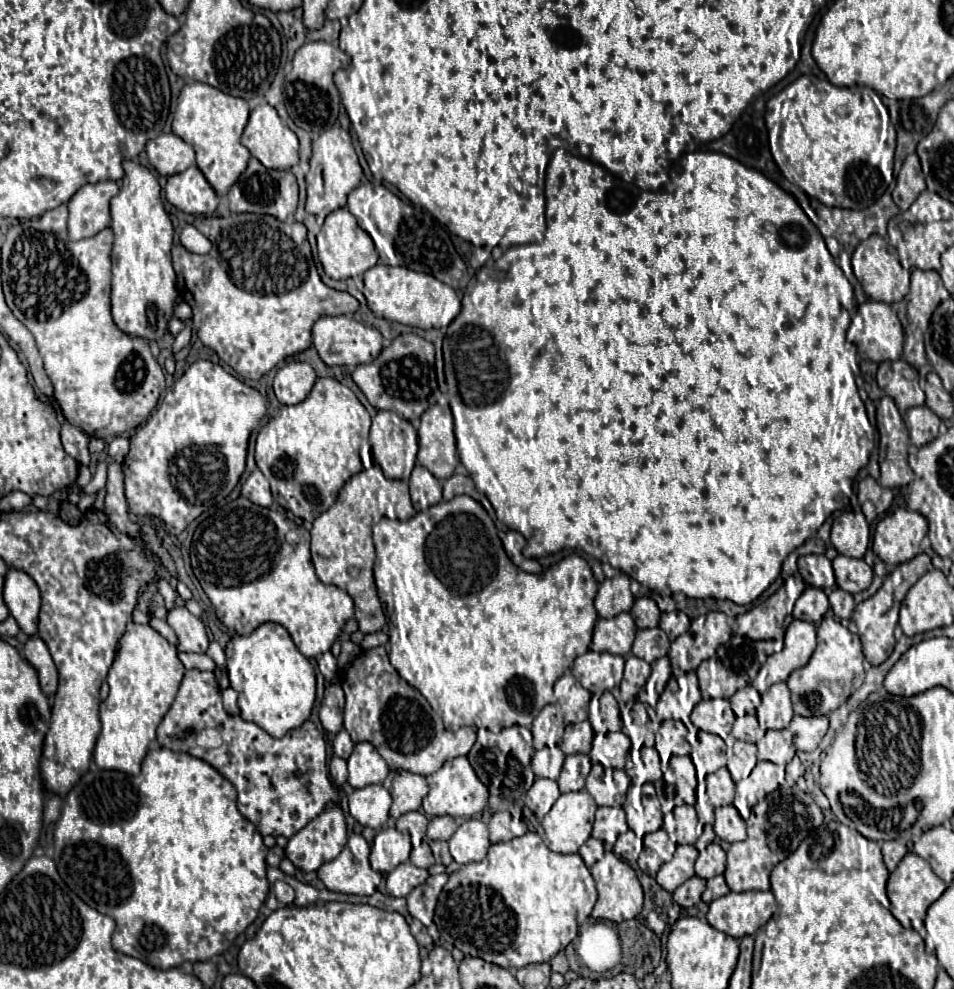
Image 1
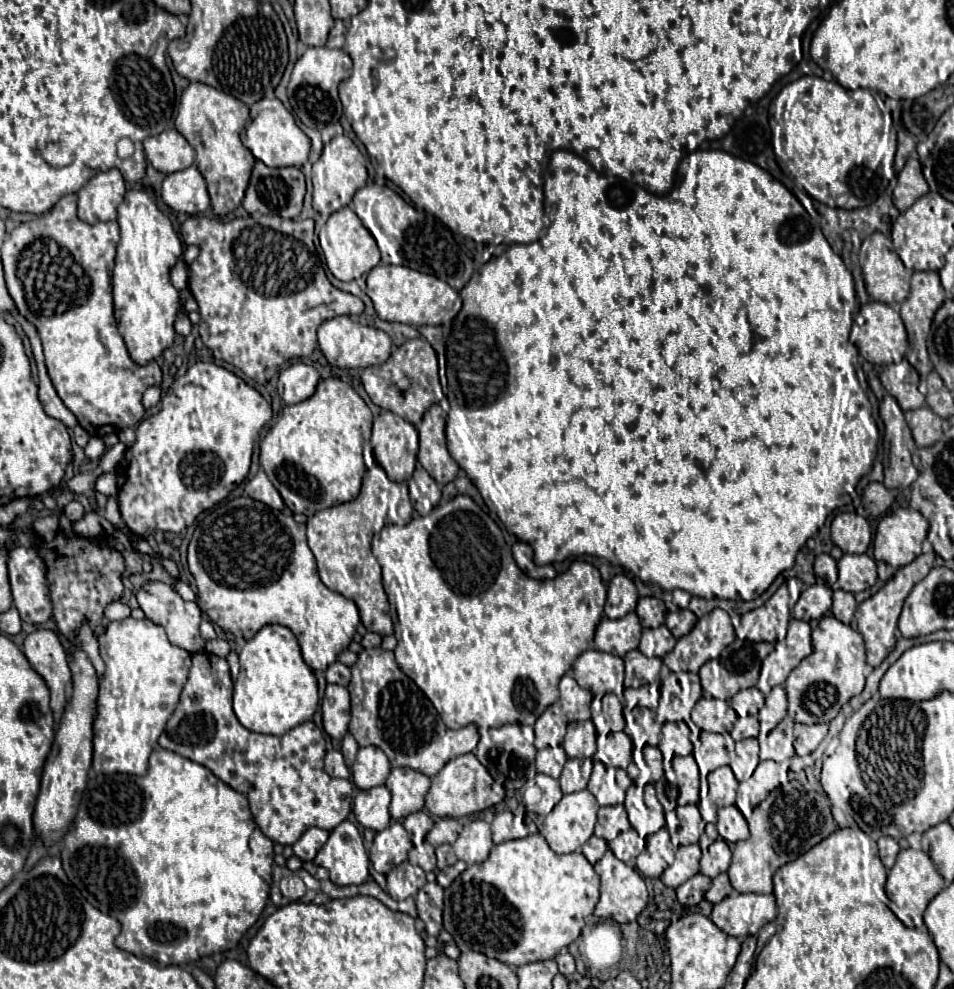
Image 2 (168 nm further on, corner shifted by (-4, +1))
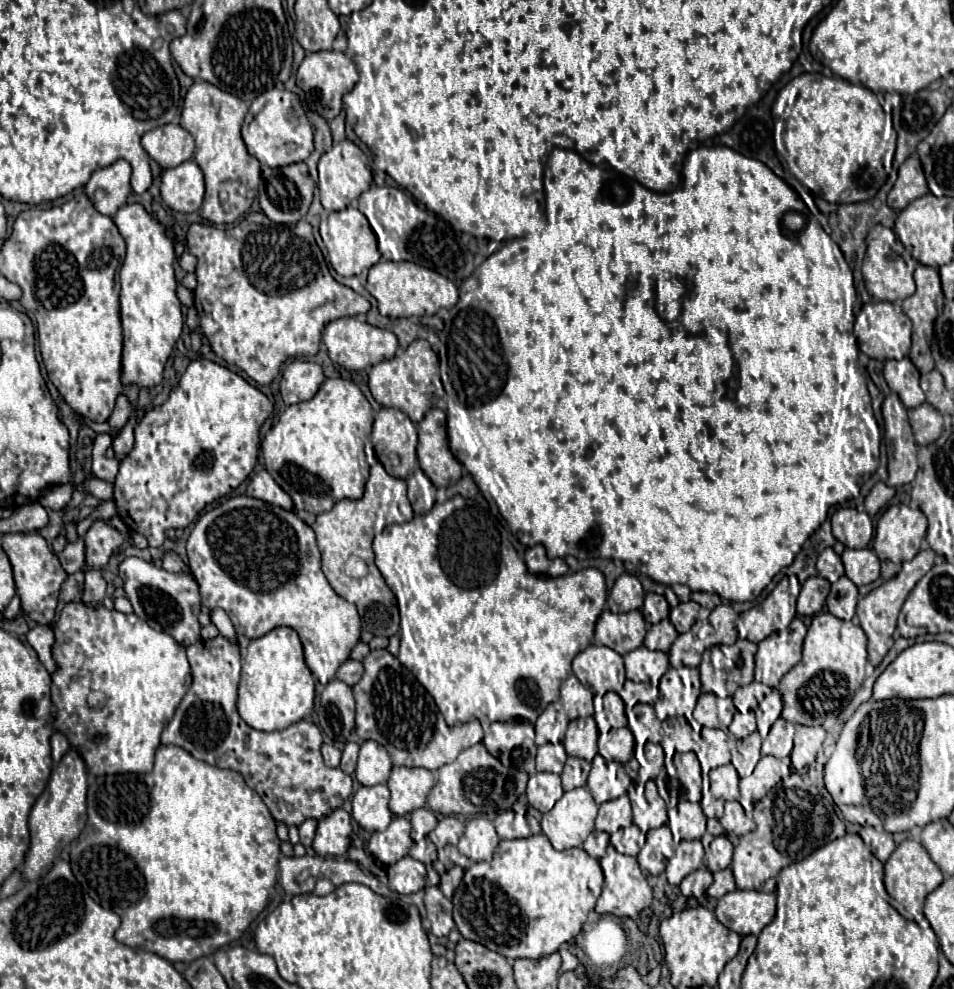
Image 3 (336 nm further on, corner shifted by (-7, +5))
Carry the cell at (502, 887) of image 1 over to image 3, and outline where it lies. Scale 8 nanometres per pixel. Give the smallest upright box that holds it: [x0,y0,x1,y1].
[454,834,602,960]

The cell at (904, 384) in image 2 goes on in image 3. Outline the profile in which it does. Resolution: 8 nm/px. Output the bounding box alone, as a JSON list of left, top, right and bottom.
[884,356,924,408]

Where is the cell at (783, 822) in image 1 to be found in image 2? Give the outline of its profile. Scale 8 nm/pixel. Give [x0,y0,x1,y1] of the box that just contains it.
[729,780,837,894]

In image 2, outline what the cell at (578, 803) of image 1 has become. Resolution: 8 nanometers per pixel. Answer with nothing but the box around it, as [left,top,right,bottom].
[541,790,597,854]

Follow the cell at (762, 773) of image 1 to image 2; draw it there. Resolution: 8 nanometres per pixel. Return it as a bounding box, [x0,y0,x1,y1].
[737,760,790,816]

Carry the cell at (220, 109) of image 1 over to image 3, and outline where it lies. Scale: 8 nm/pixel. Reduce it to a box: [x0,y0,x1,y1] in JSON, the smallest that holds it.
[180,80,260,224]

